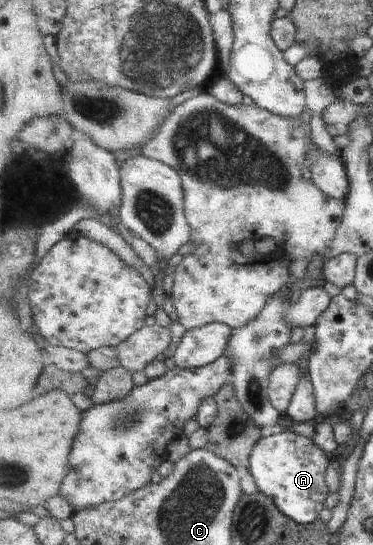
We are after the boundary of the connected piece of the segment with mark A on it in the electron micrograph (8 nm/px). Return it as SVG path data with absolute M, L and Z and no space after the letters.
M284 431L262 437L252 451L247 471L258 490L272 497L278 508L300 524L307 525L318 519L331 492L326 484L326 473L333 460L312 438Z

